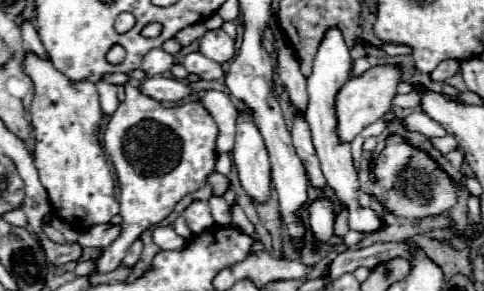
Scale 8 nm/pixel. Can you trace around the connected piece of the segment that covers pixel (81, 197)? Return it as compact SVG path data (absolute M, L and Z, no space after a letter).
M30 50L24 56L22 68L34 82L34 100L30 106L36 138L34 164L56 214L82 228L110 222L120 206L118 200L112 198L114 176L98 138L104 112L100 110L94 82L70 82L50 60Z

